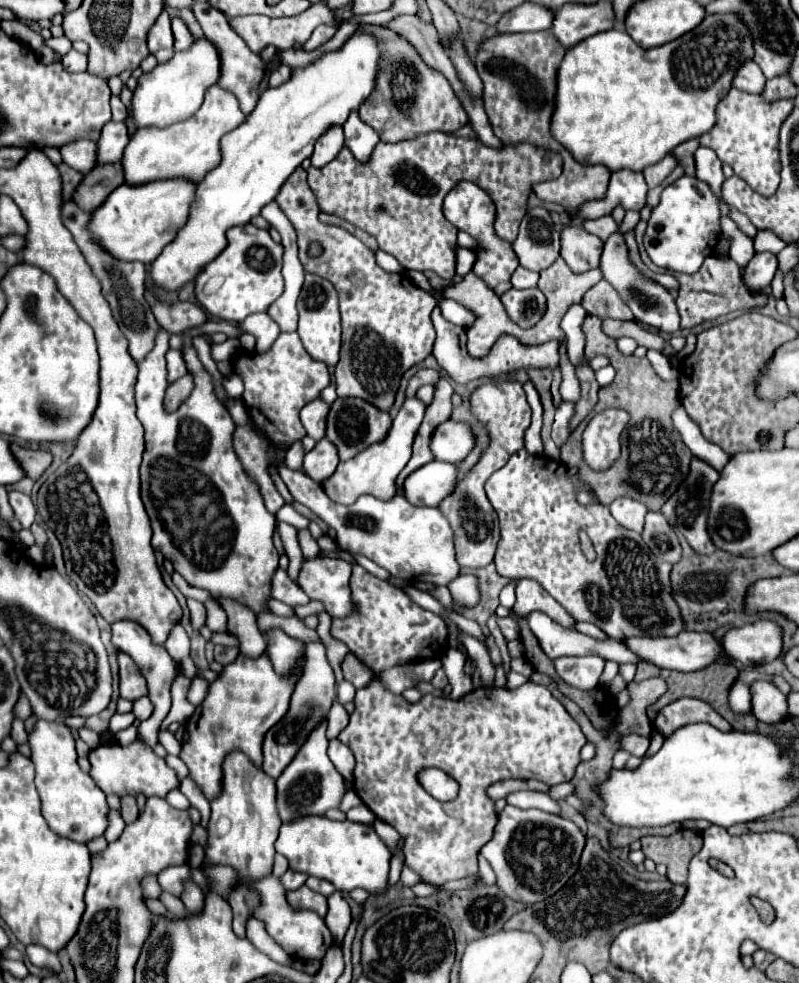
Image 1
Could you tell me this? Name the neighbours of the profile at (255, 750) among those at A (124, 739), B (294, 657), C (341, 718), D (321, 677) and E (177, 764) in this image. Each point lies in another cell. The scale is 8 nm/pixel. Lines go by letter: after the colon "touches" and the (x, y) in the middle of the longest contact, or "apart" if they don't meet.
A: apart
B: touches (275, 670)
C: apart
D: touches (275, 724)
E: touches (185, 765)

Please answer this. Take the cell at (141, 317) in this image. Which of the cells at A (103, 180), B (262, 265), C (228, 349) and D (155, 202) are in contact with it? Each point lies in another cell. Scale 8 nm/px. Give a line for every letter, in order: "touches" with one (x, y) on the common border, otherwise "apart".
A: touches (79, 206)
B: apart
C: apart
D: touches (107, 250)

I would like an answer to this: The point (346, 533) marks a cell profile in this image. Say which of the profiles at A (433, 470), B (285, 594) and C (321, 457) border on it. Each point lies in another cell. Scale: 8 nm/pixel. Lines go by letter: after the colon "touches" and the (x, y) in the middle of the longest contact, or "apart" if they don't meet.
A: touches (413, 504)
B: apart
C: touches (310, 477)

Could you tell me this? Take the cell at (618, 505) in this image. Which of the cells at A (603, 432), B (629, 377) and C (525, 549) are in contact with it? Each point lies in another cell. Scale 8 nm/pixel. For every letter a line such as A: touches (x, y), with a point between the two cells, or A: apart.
A: apart
B: touches (631, 499)
C: touches (620, 523)

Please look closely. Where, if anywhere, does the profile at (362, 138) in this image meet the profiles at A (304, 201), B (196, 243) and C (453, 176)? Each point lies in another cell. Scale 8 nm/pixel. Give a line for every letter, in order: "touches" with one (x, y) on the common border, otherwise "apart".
A: apart
B: touches (348, 115)
C: touches (356, 157)

